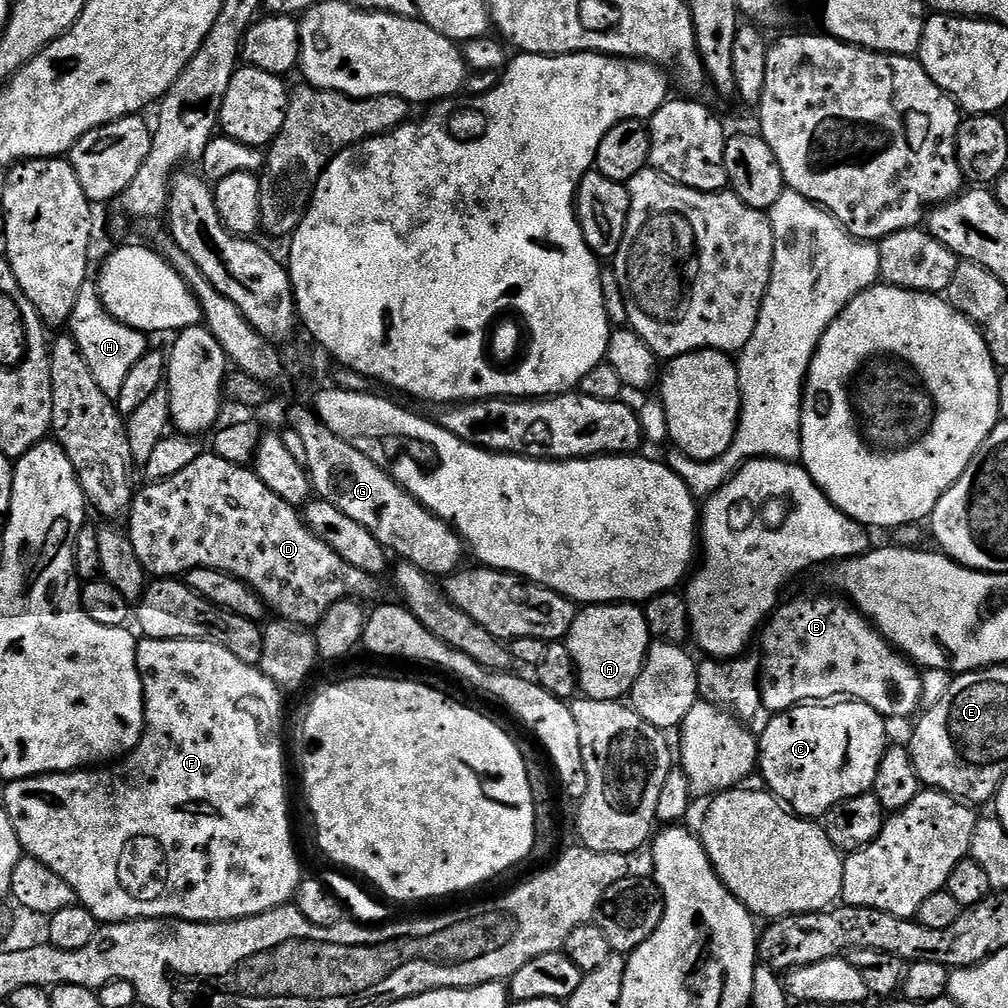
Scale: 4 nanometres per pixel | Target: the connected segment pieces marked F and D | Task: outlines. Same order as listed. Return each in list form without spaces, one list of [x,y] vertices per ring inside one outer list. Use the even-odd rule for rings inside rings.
[[[141,639],[136,646],[136,661],[144,687],[144,736],[140,739],[134,751],[128,753],[119,762],[111,766],[96,766],[91,770],[77,770],[74,772],[50,772],[46,776],[31,776],[28,780],[14,780],[7,785],[4,792],[3,811],[12,820],[16,833],[20,838],[21,849],[31,859],[47,864],[50,870],[62,877],[76,891],[77,899],[83,907],[89,908],[100,922],[123,922],[125,920],[197,920],[199,924],[212,924],[223,920],[241,920],[269,912],[275,908],[283,908],[296,895],[302,879],[300,873],[300,856],[296,853],[296,844],[292,841],[292,820],[288,817],[288,772],[284,769],[284,704],[280,701],[282,695],[274,681],[265,676],[255,664],[242,662],[226,646],[216,644],[213,640],[149,640]]]
[[[201,454],[196,461],[191,462],[190,466],[187,466],[180,473],[174,474],[173,477],[168,480],[163,480],[160,483],[153,483],[149,488],[148,500],[152,503],[152,508],[146,509],[144,517],[140,520],[140,524],[133,526],[132,532],[130,531],[130,539],[136,556],[140,559],[140,563],[151,575],[153,572],[153,577],[176,578],[181,574],[193,572],[196,568],[213,568],[219,572],[229,572],[230,575],[236,576],[242,582],[249,584],[264,599],[265,605],[271,611],[273,608],[277,612],[275,615],[279,619],[286,620],[297,626],[315,626],[319,624],[325,614],[340,600],[345,598],[364,598],[360,596],[368,596],[376,588],[375,582],[370,578],[372,576],[367,571],[356,568],[348,563],[336,549],[329,546],[324,539],[317,536],[311,527],[304,523],[301,513],[299,511],[295,512],[291,508],[292,504],[287,499],[284,499],[280,494],[272,490],[266,482],[260,480],[251,467],[233,464],[213,454]]]

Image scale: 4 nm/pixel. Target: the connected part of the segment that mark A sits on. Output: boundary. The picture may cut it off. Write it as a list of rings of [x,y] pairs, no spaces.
[[[617,602],[581,607],[574,618],[574,626],[570,626],[566,637],[570,654],[574,654],[581,693],[589,700],[620,700],[627,697],[642,670],[653,640],[654,637],[648,630],[648,620],[635,603]]]

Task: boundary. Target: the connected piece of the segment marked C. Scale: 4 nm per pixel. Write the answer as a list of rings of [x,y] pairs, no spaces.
[[[861,700],[809,702],[771,717],[764,737],[759,737],[759,771],[763,772],[878,772],[890,747],[885,717]]]

